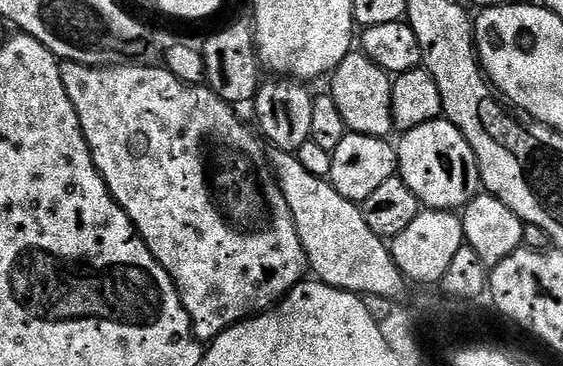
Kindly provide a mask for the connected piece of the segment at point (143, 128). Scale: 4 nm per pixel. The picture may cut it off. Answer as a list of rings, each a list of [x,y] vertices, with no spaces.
[[[61,62],[62,85],[66,85],[66,97],[78,113],[80,128],[86,145],[92,154],[98,173],[104,178],[108,192],[114,196],[116,203],[128,214],[136,231],[144,239],[150,253],[163,265],[166,273],[172,278],[176,292],[180,294],[182,305],[192,322],[192,334],[201,341],[217,339],[227,327],[234,327],[259,312],[269,310],[277,301],[284,298],[297,283],[305,278],[308,259],[294,225],[290,205],[282,193],[276,172],[270,162],[270,155],[264,152],[266,143],[255,130],[252,131],[236,116],[237,108],[231,103],[222,101],[206,85],[184,83],[163,65],[157,67],[140,67],[144,65],[117,65],[115,67],[91,67],[85,63]]]

